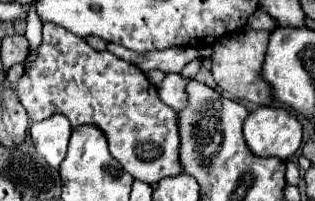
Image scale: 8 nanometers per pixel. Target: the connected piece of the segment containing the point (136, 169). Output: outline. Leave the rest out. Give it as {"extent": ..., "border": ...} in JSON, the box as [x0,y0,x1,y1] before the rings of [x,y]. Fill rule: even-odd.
{"extent":[16,23,182,185],"border":[[[46,23],[42,27],[42,43],[36,49],[36,59],[32,63],[26,63],[24,75],[18,79],[16,89],[18,97],[28,111],[30,119],[42,121],[56,113],[62,113],[70,119],[72,127],[82,125],[94,125],[98,127],[110,145],[112,157],[134,177],[148,185],[158,183],[164,177],[178,175],[182,171],[178,149],[180,149],[180,135],[178,135],[178,119],[174,117],[174,111],[160,103],[156,87],[148,81],[148,77],[134,65],[108,55],[108,51],[94,51],[84,39],[78,39],[78,35],[54,25]]]}

